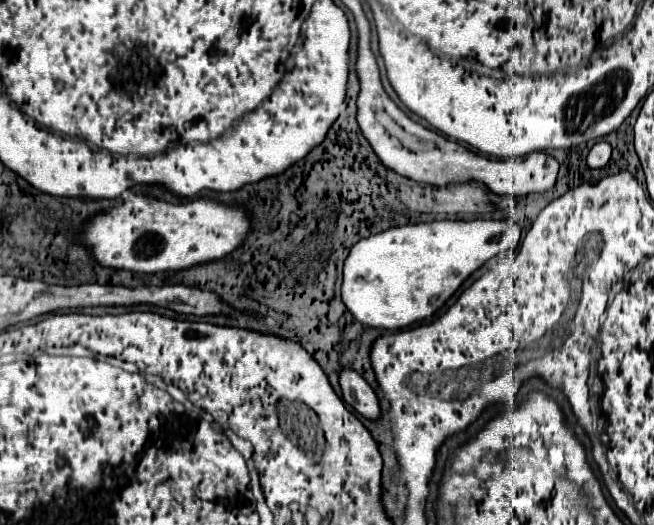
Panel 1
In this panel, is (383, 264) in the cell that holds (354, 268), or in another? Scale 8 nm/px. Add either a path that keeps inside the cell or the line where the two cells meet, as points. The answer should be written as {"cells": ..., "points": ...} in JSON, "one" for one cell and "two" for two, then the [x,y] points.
{"cells":"one","points":[[368,263]]}

